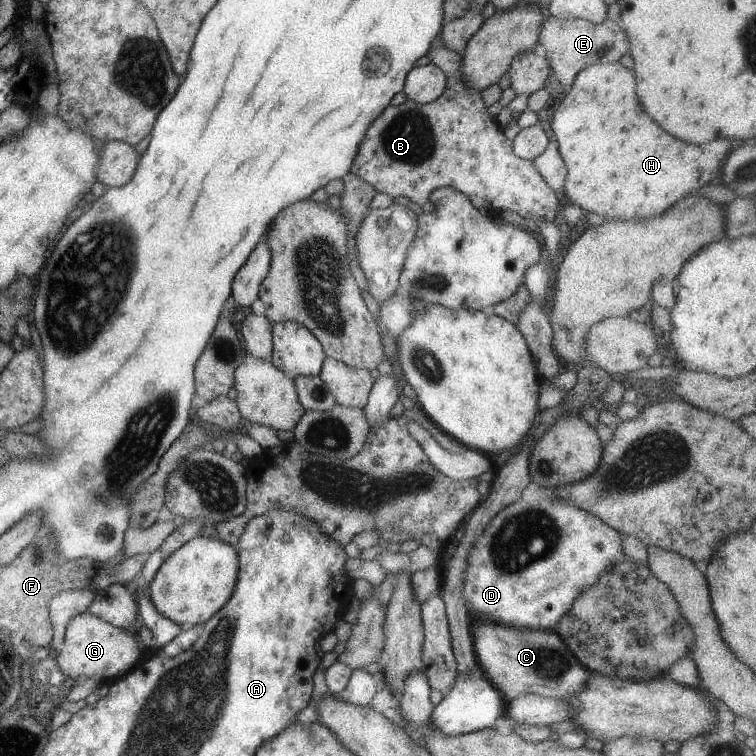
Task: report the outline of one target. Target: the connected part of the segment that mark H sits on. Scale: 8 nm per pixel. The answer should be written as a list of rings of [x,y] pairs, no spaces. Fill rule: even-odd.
[[[619,62],[583,68],[575,76],[572,89],[554,113],[551,127],[567,168],[562,197],[583,208],[586,214],[594,212],[608,220],[640,221],[642,218],[664,214],[686,195],[717,182],[732,146],[730,140],[714,140],[702,146],[692,146],[676,140],[674,136],[668,136],[668,132],[664,132],[644,112],[644,108],[640,108],[640,100],[636,96],[636,78],[632,71]]]

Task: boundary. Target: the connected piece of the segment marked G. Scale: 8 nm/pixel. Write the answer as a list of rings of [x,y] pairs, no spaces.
[[[85,611],[74,616],[66,627],[62,648],[57,652],[56,656],[57,668],[58,671],[62,670],[63,674],[70,676],[70,678],[98,676],[103,682],[112,682],[126,674],[140,662],[142,649],[142,643],[136,634],[128,634],[124,629],[103,621],[98,615]]]

